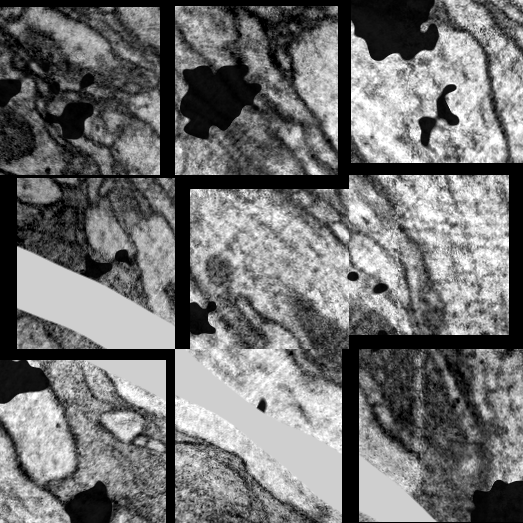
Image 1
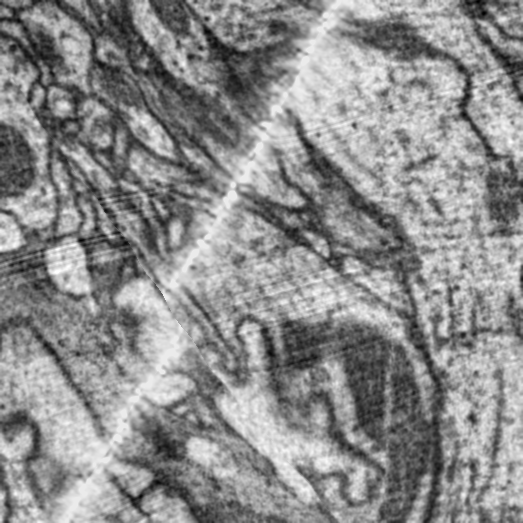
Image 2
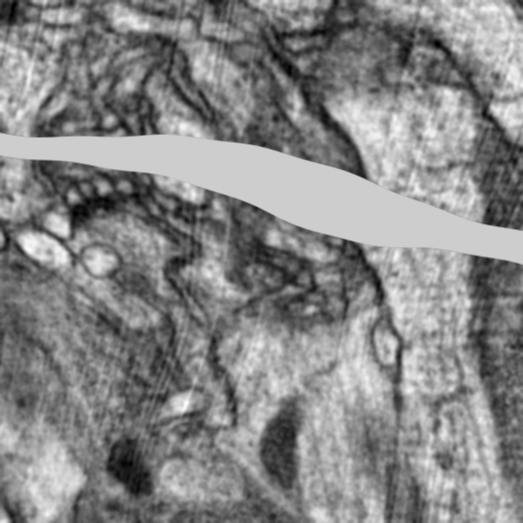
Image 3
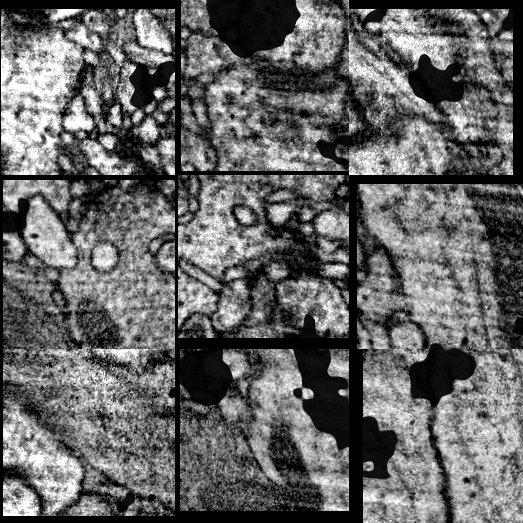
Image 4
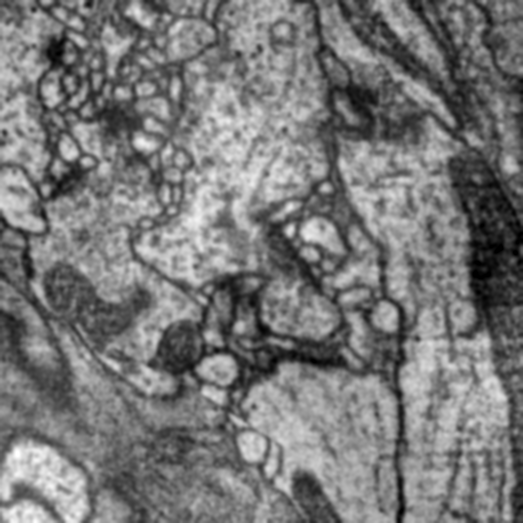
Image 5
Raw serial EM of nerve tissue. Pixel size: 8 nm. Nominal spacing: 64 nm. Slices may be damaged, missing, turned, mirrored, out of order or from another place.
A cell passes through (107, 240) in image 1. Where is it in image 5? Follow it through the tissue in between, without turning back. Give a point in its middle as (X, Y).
(16, 199)

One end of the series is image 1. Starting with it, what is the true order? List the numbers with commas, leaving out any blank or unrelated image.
1, 2, 3, 4, 5

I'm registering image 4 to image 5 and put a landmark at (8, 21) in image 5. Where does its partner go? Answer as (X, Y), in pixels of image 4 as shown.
(36, 46)

